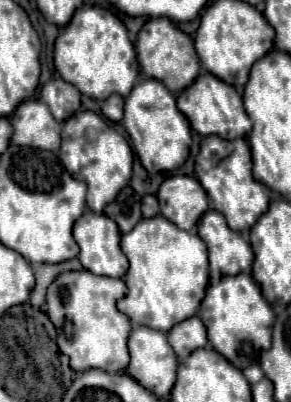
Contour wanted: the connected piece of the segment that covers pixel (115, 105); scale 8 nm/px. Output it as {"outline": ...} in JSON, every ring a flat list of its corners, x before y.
{"outline":[[110,95,104,103,102,103,102,115,114,123,122,121,122,105,124,105,124,97,122,95]]}

